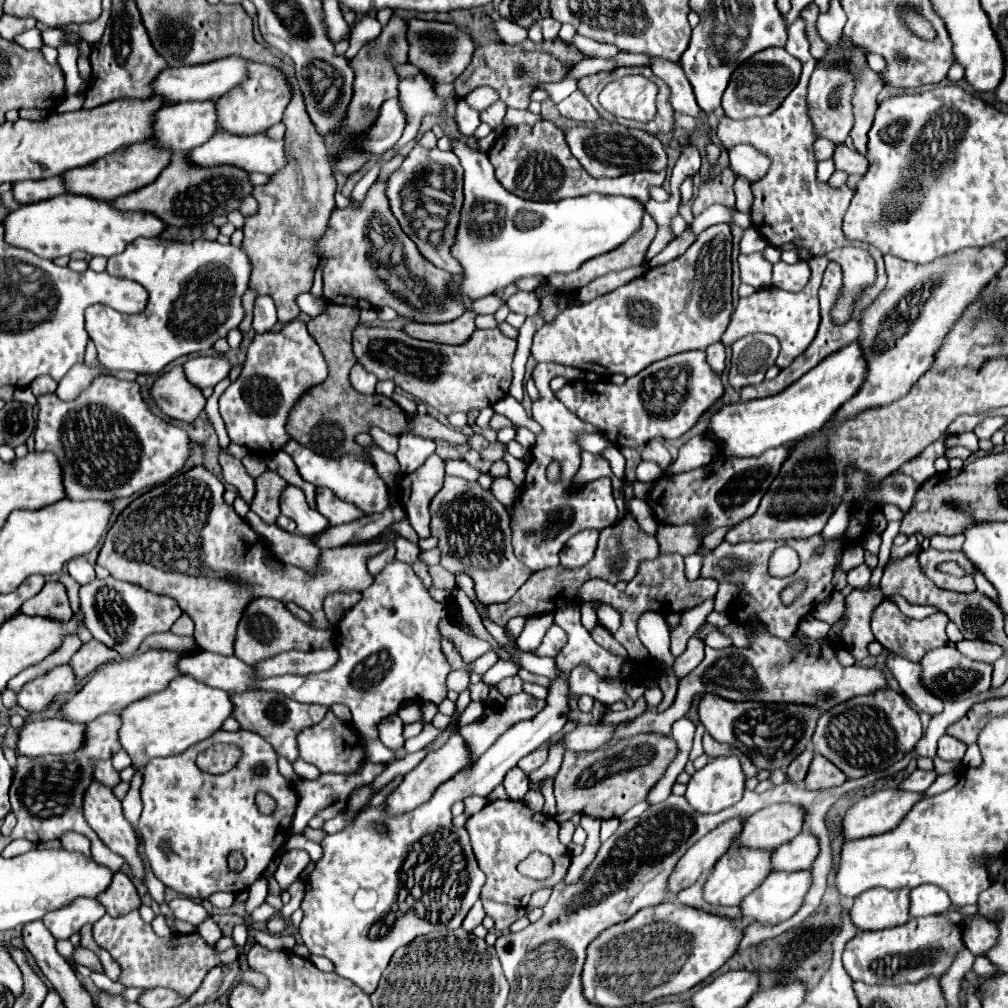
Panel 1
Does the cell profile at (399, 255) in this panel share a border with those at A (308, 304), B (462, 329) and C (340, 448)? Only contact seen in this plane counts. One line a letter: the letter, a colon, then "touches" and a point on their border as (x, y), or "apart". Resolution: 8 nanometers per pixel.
A: touches (327, 299)
B: touches (436, 322)
C: touches (346, 304)

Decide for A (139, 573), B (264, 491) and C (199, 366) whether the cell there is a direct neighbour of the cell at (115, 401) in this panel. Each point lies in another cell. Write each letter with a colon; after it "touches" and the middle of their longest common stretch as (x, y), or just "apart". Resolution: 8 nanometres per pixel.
A: touches (162, 482)
B: apart
C: apart

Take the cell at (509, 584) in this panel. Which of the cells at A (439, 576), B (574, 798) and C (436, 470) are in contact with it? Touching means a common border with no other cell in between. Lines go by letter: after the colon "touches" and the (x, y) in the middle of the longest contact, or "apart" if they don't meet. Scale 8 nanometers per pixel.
A: touches (447, 569)
B: apart
C: touches (430, 502)

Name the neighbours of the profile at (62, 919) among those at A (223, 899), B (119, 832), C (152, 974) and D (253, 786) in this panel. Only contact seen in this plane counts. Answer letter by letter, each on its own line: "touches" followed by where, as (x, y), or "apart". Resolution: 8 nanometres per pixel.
A: apart
B: apart
C: touches (98, 919)
D: apart

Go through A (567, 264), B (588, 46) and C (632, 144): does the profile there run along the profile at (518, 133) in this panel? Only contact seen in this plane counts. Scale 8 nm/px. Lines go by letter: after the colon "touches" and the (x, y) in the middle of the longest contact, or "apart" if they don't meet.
A: touches (555, 200)
B: apart
C: touches (606, 176)

